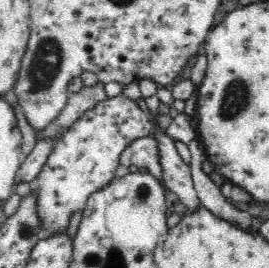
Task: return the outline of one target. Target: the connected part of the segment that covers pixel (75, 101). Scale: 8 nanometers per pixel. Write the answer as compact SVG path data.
M98 82L94 87L84 85L78 93L70 93L64 105L64 109L60 111L57 119L44 131L35 133L36 139L46 139L46 137L60 137L60 135L68 130L86 111L93 109L97 104L107 99L104 83Z

